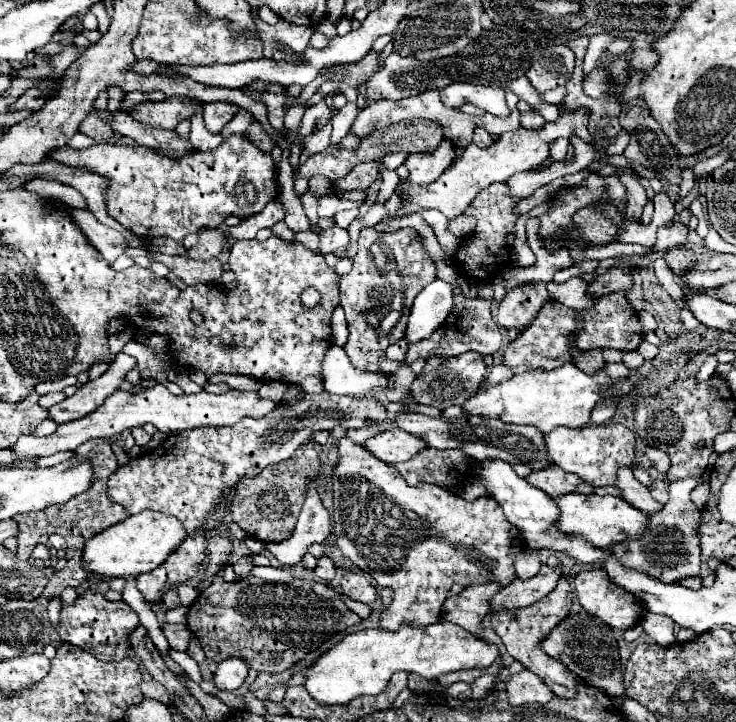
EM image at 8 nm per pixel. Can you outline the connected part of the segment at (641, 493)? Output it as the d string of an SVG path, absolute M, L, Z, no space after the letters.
M620 469L616 485L622 489L622 499L626 499L636 509L642 509L646 515L654 515L662 509L662 503L652 499L648 487L638 483L630 469Z

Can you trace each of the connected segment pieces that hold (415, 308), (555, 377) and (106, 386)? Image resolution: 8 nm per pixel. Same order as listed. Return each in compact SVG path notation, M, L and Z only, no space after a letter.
M458 275L456 287L440 279L434 279L430 285L426 285L426 289L420 295L416 295L416 301L412 305L406 339L414 343L424 337L430 337L438 329L438 325L446 321L452 309L452 293L455 289L462 290L464 285L471 283L471 279Z
M568 363L554 371L526 371L518 373L498 385L480 389L464 405L466 417L498 417L504 423L532 425L544 435L556 427L584 427L590 421L590 413L596 403L600 403L600 391L612 385L604 369L596 375L586 375L576 365Z
M118 353L116 361L102 377L88 381L86 385L80 385L72 397L66 397L62 403L50 407L48 419L62 425L62 423L82 419L88 413L96 411L106 401L106 397L110 397L118 389L118 385L124 381L126 371L130 371L134 365L136 365L136 359L132 359L130 355Z

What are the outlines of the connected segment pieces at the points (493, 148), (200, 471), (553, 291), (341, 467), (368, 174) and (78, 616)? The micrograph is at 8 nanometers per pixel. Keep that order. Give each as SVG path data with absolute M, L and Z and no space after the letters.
M576 109L570 111L562 117L558 117L554 123L546 123L544 129L540 131L530 131L530 129L518 129L518 131L508 131L504 135L498 137L498 141L494 145L490 145L488 149L480 149L474 143L470 143L462 157L456 159L456 163L446 169L434 183L430 183L428 187L420 187L420 185L412 185L408 181L400 181L396 191L402 199L402 207L396 211L396 215L390 215L390 219L400 219L404 215L410 213L418 213L422 209L438 209L442 211L448 219L454 219L458 215L464 213L464 209L474 201L474 197L486 189L488 185L496 183L496 181L508 181L514 173L520 171L530 171L534 167L538 167L546 157L548 157L548 145L558 139L558 137L572 137L578 135L582 141L594 145L597 149L604 152L598 159L603 161L606 156L605 151L610 141L605 140L605 143L597 143L590 137L588 133L588 111L586 109Z
M332 393L306 395L294 405L280 403L280 409L272 417L238 421L230 427L198 427L174 433L166 439L166 447L146 451L140 457L130 459L118 467L108 479L110 501L122 505L130 515L140 511L160 511L176 517L184 529L186 539L180 543L160 567L152 573L138 575L138 589L149 603L157 603L172 583L186 583L200 573L206 557L206 531L218 529L226 521L226 507L230 503L230 491L244 477L256 477L264 467L280 463L292 457L314 431L330 431L336 425L346 429L360 429L370 425L384 425L386 407L374 397L342 397Z
M572 277L572 279L566 281L566 283L548 283L546 289L548 289L548 293L550 293L550 299L560 301L562 305L572 307L572 309L576 309L576 311L588 309L588 305L592 305L592 303L596 301L594 297L590 297L590 295L586 293L588 283L582 281L580 277Z
M342 437L336 445L338 463L332 475L334 513L330 517L332 529L336 525L336 545L356 567L372 575L376 585L394 589L392 605L380 615L380 627L384 631L396 631L400 625L424 627L436 623L454 583L462 587L512 583L514 559L524 549L524 539L520 537L520 531L506 521L500 505L496 505L492 497L480 497L470 503L438 485L418 483L416 487L410 487L394 465L376 459L368 449L348 437Z
M360 163L356 165L356 169L352 169L352 173L348 173L348 177L336 181L336 191L338 195L344 195L348 191L368 191L378 177L380 171L376 163Z
M88 589L72 605L62 609L62 621L56 629L64 643L90 651L100 661L122 661L128 653L128 633L140 625L136 613L124 601L108 601L102 593Z

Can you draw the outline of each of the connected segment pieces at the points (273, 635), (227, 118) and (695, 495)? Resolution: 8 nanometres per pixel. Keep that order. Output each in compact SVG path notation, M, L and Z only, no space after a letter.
M220 575L200 593L188 611L188 627L200 639L210 661L238 657L254 671L280 673L296 661L320 647L330 635L346 633L348 627L360 623L340 595L322 583L292 579L288 583L268 583L248 577L244 581L226 583Z
M230 101L206 103L204 105L204 123L206 123L206 129L210 133L220 133L222 127L234 119L238 109L240 107L236 103L230 103Z
M709 480L698 486L698 489L694 489L690 494L691 501L698 507L703 509L706 506L710 497L710 484Z

